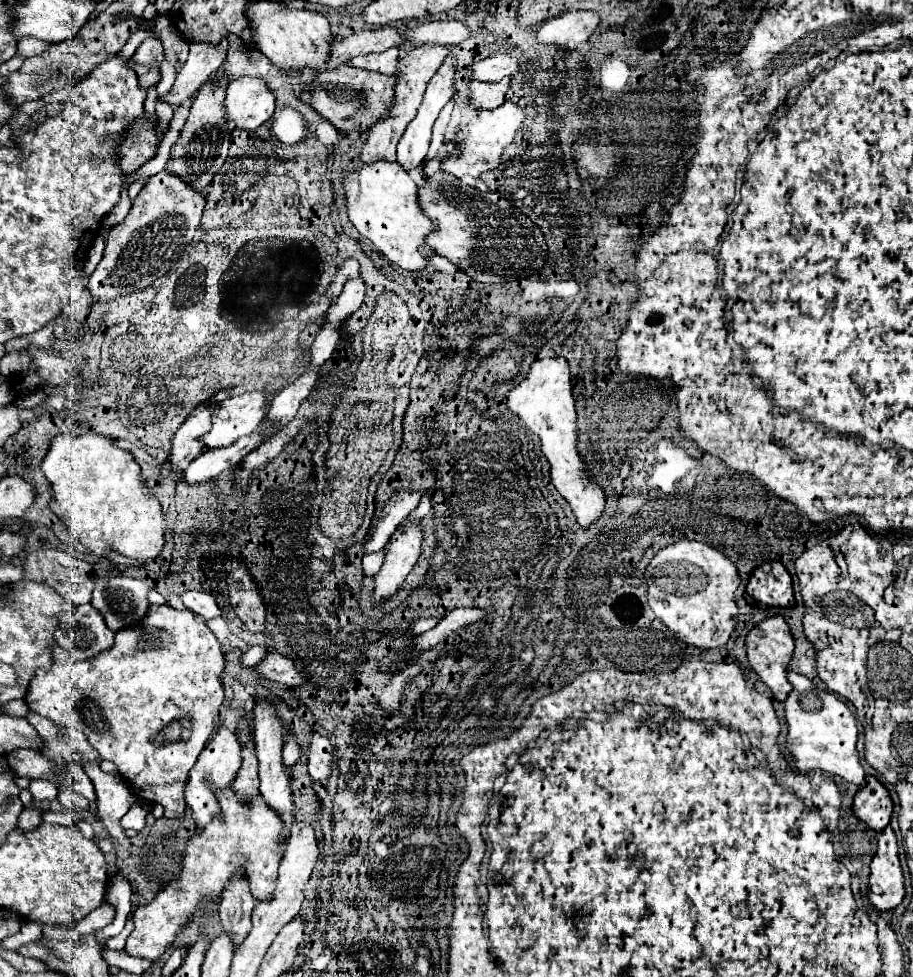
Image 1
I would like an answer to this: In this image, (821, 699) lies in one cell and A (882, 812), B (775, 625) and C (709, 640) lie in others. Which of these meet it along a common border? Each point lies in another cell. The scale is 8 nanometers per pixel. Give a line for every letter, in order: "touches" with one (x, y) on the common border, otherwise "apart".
A: touches (865, 783)
B: touches (790, 683)
C: apart

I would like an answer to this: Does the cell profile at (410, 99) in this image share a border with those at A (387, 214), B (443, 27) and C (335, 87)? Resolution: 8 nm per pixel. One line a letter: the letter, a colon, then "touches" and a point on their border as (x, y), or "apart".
A: touches (376, 162)
B: touches (434, 41)
C: touches (389, 107)

